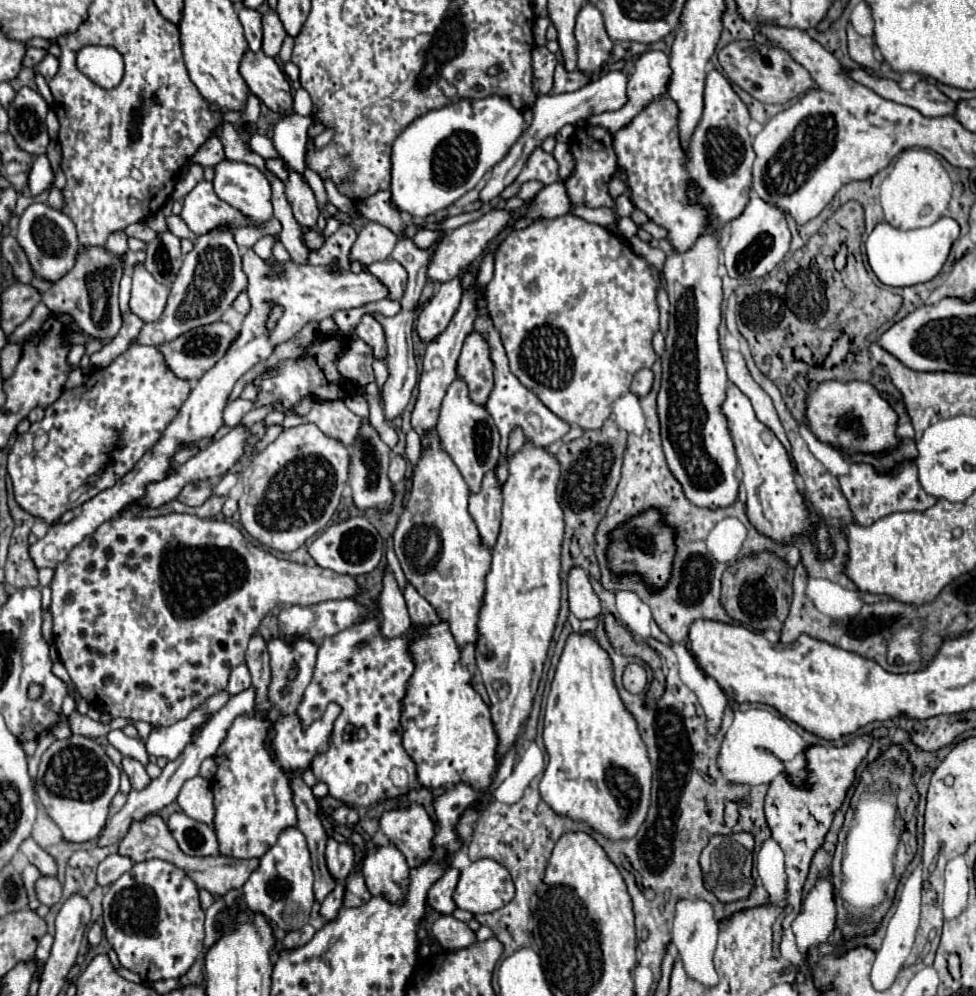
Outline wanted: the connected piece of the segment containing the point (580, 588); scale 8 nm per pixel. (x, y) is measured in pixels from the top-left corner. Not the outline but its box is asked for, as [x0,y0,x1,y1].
[568,566,600,620]

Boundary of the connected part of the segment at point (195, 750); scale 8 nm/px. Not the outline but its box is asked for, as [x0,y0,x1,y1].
[98,686,254,846]

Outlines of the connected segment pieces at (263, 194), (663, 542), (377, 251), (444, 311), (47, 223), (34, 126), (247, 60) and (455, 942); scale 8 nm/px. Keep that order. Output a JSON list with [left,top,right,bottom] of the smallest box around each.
[[212,158,270,224],[608,510,674,588],[350,222,398,266],[416,278,462,344],[16,202,80,280],[8,86,48,156],[240,52,294,116],[432,916,476,952]]

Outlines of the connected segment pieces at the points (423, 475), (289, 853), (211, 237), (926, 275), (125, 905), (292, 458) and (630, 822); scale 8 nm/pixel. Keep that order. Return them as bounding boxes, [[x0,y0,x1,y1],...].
[[394,430,490,646],[242,828,314,930],[136,228,246,346],[866,218,960,286],[102,860,204,980],[238,424,350,552],[540,632,652,840]]

